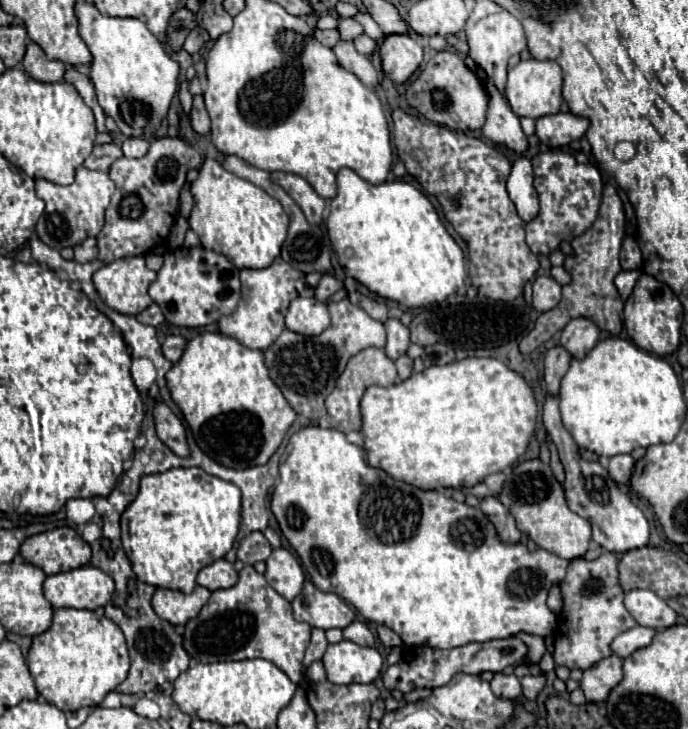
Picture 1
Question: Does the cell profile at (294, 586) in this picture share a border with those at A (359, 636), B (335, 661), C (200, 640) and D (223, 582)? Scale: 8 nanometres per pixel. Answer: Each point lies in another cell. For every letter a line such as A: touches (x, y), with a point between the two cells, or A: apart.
A: apart
B: apart
C: touches (274, 588)
D: apart

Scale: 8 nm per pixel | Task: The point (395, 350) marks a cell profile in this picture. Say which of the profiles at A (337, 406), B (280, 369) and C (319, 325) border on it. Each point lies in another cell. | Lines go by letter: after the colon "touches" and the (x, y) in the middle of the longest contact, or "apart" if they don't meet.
A: touches (387, 355)
B: touches (386, 334)
C: apart

